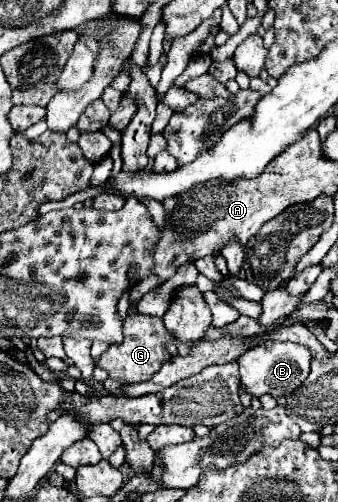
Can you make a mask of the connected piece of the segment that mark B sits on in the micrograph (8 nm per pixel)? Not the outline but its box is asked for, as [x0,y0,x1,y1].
[237,341,311,399]

